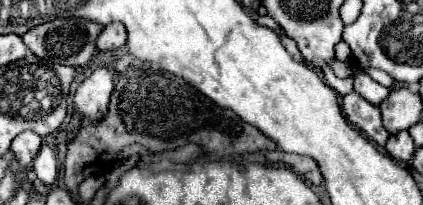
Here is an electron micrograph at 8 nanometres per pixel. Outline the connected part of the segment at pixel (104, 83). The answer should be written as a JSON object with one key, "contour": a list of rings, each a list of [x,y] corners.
{"contour":[[[102,66],[102,68],[96,68],[88,76],[88,80],[84,80],[78,86],[74,104],[80,116],[88,116],[92,120],[98,120],[100,116],[104,116],[104,112],[108,110],[112,88],[114,88],[114,74],[116,74],[114,68]]]}

